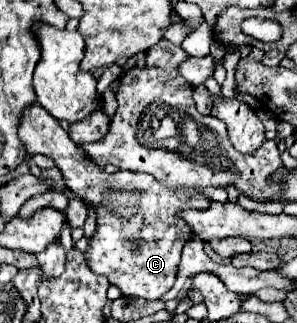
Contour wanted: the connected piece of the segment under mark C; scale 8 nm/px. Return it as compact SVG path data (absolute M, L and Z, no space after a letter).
M38 104L24 112L18 136L28 154L44 154L52 158L62 172L66 182L64 186L80 196L86 206L94 206L96 232L84 254L90 270L106 276L110 284L122 292L122 296L158 300L166 294L174 286L182 248L194 238L192 228L178 216L178 212L188 208L206 210L210 208L210 198L196 190L170 192L150 174L142 172L118 170L116 174L106 174L86 156L80 144L70 140L58 120L54 120L54 116Z

